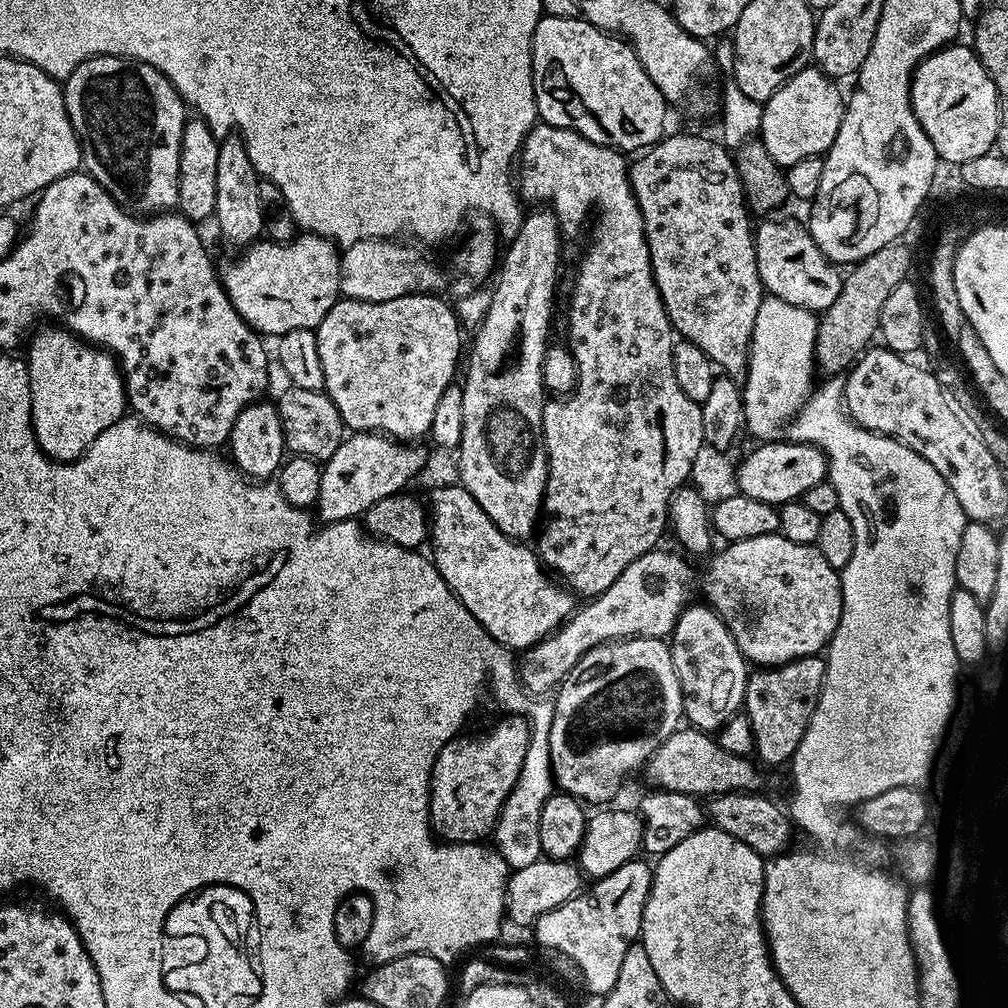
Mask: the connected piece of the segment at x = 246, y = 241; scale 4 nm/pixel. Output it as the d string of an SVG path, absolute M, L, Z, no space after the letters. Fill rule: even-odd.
M229 134L220 140L218 150L218 186L214 219L220 225L223 239L233 240L239 246L247 246L264 232L264 204L260 200L262 177L256 171L250 154L246 154L244 137Z

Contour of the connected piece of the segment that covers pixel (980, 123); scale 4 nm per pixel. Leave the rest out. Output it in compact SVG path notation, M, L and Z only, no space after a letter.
M953 42L937 49L931 56L925 56L916 65L912 73L912 109L930 138L937 157L941 161L949 160L953 166L959 166L968 159L978 158L993 151L998 122L1000 121L1000 101L996 98L996 87L990 74L976 57L975 51L961 42Z

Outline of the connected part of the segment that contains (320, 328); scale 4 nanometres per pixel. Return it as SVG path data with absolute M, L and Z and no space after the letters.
M409 294L386 302L337 299L314 329L316 353L324 371L323 391L334 402L349 429L387 434L397 441L427 437L432 430L438 398L442 398L455 377L452 375L460 356L460 331L460 317L453 305L451 308L436 294Z

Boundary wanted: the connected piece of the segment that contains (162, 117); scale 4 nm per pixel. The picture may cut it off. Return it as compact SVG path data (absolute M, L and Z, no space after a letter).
M92 56L89 60L84 60L68 75L67 80L63 81L64 105L68 111L68 117L73 126L76 127L77 133L86 141L90 147L96 151L96 156L108 168L113 168L120 175L120 180L124 184L129 184L152 210L170 210L173 209L180 199L180 187L178 178L180 177L180 147L182 146L182 134L186 123L184 108L186 101L183 96L177 92L176 87L167 79L153 64L146 61L133 59L131 56Z

